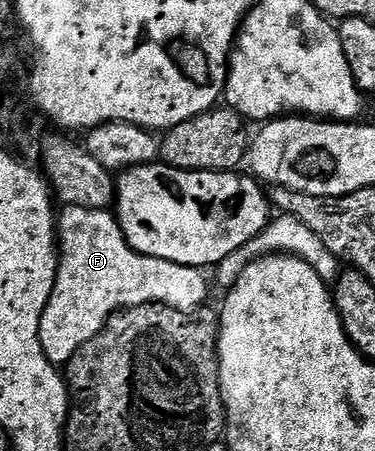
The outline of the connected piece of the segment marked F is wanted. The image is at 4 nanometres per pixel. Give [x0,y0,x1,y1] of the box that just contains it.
[40,205,210,367]

